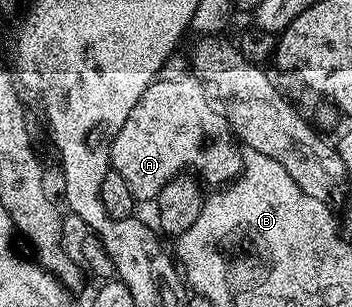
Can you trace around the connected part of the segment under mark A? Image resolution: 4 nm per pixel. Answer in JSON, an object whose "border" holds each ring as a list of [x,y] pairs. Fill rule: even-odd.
{"border":[[[188,75],[182,80],[158,78],[151,86],[147,86],[143,98],[139,98],[127,122],[123,122],[123,128],[108,145],[112,171],[123,174],[127,186],[131,186],[134,201],[156,201],[163,186],[167,186],[167,182],[171,182],[186,170],[196,174],[206,185],[217,184],[213,186],[224,186],[236,180],[239,175],[242,149],[229,126],[229,117],[211,99],[211,92],[206,84],[198,80],[196,75]]]}

